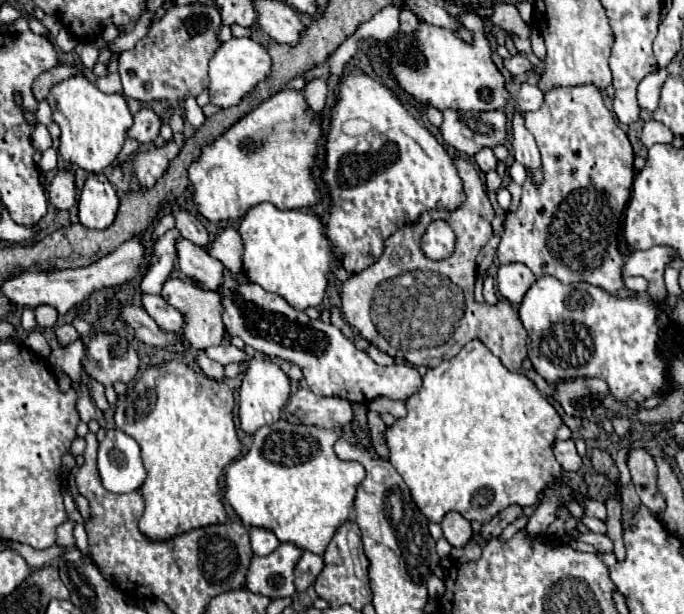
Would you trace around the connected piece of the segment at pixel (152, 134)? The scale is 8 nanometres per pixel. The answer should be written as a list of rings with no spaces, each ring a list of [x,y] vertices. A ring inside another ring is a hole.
[[[142,109],[134,115],[134,123],[126,131],[126,135],[128,135],[128,139],[134,139],[138,143],[150,143],[158,137],[160,125],[162,125],[162,121],[152,109]]]

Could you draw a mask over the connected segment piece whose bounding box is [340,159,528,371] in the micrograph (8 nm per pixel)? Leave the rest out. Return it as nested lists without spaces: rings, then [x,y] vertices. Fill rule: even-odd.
[[[454,159],[456,169],[462,177],[464,183],[464,193],[466,193],[466,201],[462,203],[462,207],[458,207],[456,211],[428,211],[424,213],[416,223],[398,229],[394,235],[390,235],[384,241],[384,253],[380,255],[380,259],[376,263],[372,263],[370,267],[366,267],[360,273],[354,273],[348,281],[342,283],[340,289],[340,297],[342,297],[342,315],[344,319],[354,325],[360,333],[360,337],[368,339],[376,349],[388,353],[394,359],[404,359],[410,365],[426,365],[426,367],[434,367],[440,361],[452,359],[454,355],[458,355],[458,351],[472,339],[482,341],[500,361],[508,371],[520,371],[522,369],[522,361],[526,359],[526,331],[518,319],[516,309],[512,309],[512,305],[506,301],[498,301],[496,305],[490,303],[476,303],[474,301],[474,283],[476,283],[476,255],[480,251],[480,247],[490,239],[492,235],[492,219],[494,219],[494,209],[490,205],[486,187],[476,171],[476,167],[466,161],[466,159]],[[444,219],[450,223],[454,235],[456,235],[456,247],[452,251],[450,257],[442,259],[442,261],[432,261],[424,255],[420,241],[422,235],[426,231],[426,227],[432,221]],[[414,323],[422,323],[420,331],[418,327],[412,327]]]

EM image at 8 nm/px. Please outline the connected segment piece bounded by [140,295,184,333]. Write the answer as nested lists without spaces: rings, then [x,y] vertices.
[[[142,295],[140,301],[142,301],[142,307],[146,309],[146,313],[156,321],[160,331],[178,333],[182,329],[182,325],[184,325],[182,315],[174,307],[170,307],[160,295]]]

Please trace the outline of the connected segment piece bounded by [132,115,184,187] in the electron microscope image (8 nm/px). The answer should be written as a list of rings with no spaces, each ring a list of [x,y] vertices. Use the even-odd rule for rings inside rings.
[[[172,115],[170,117],[170,127],[174,131],[174,143],[166,145],[162,149],[152,149],[146,152],[136,153],[134,159],[134,169],[136,169],[136,177],[140,181],[142,187],[152,187],[156,183],[156,179],[166,171],[168,161],[174,159],[184,143],[184,135],[182,135],[182,117],[180,115]]]

